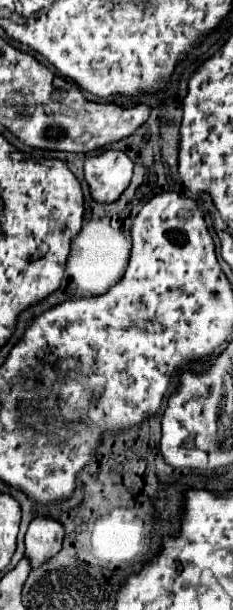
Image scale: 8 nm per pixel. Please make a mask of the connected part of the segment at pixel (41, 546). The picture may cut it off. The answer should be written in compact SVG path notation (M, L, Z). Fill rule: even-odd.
M35 516L31 520L29 530L25 534L25 546L33 568L45 564L51 556L55 556L61 550L63 534L65 534L65 528L55 518Z

